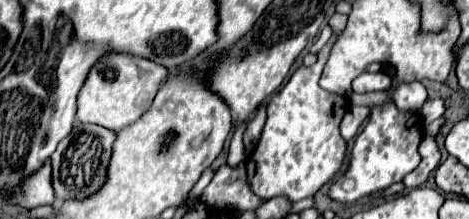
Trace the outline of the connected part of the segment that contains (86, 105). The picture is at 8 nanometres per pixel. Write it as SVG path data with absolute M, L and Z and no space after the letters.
M105 55L87 77L79 99L75 123L97 123L113 131L121 131L135 123L153 103L161 83L167 79L169 69L135 55Z

